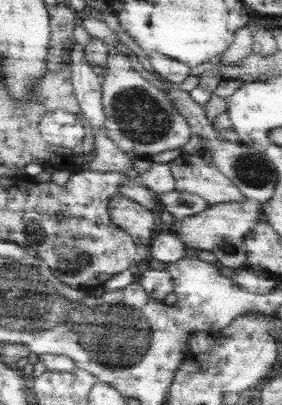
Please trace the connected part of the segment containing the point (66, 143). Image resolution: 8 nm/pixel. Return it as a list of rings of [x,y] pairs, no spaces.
[[[62,110],[49,111],[41,128],[46,142],[56,147],[75,148],[84,136],[82,120]]]

